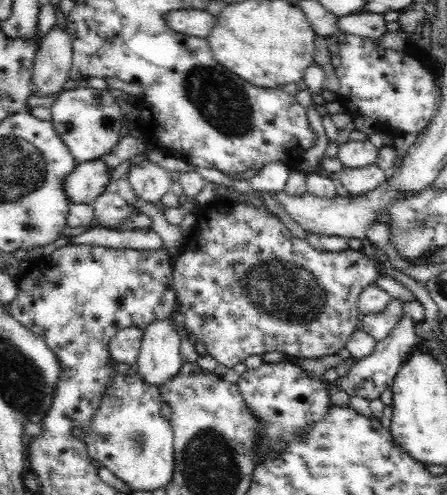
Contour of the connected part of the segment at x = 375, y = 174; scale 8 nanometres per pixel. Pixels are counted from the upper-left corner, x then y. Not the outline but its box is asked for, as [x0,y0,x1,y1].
[339,163,389,195]

